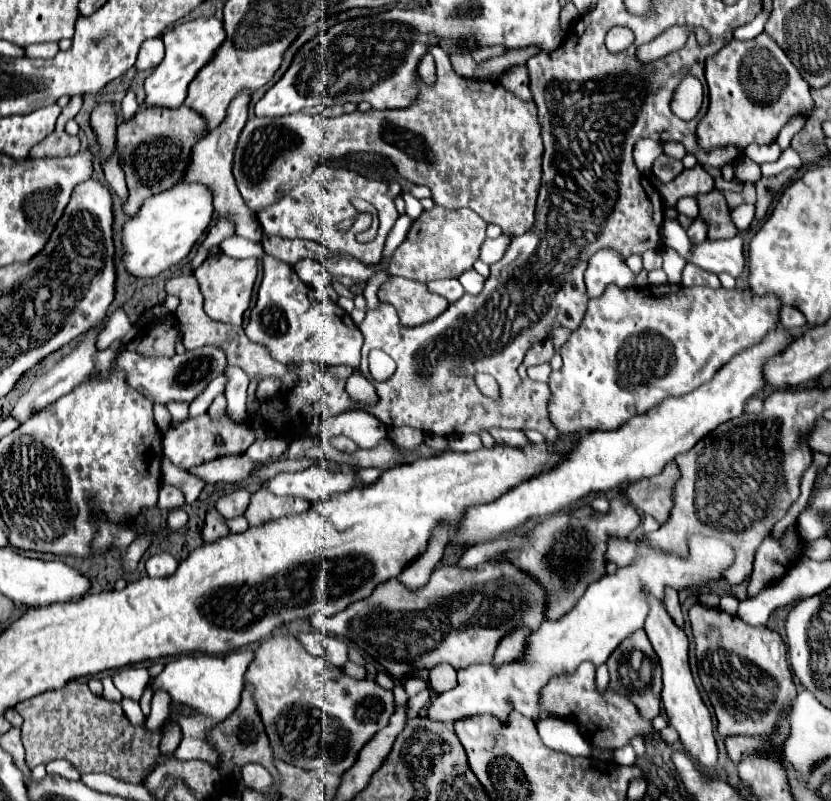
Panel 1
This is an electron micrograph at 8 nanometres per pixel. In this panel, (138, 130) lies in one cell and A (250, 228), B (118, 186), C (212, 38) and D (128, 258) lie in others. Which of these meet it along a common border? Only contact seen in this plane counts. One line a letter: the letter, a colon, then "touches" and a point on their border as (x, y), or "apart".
A: touches (189, 156)
B: touches (124, 173)
C: touches (162, 106)
D: touches (152, 196)

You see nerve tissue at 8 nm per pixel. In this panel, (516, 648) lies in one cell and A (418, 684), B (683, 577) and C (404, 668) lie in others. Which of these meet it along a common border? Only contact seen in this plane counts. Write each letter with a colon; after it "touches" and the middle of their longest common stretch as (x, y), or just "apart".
A: apart
B: touches (515, 660)
C: touches (506, 635)

